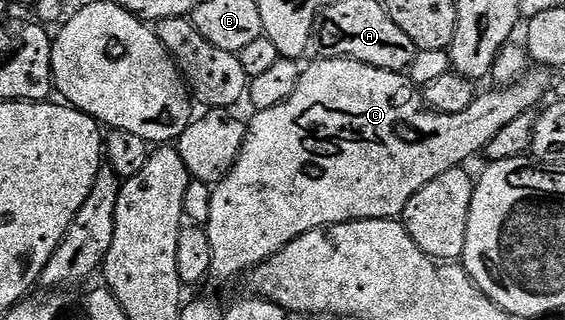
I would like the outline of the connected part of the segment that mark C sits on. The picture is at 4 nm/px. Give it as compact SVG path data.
M319 58L319 63L314 63L309 68L303 70L302 75L298 78L296 89L280 105L272 109L264 109L257 112L248 123L244 131L241 151L238 159L234 163L231 171L220 180L213 188L214 196L212 197L212 213L208 221L204 224L208 233L208 241L212 241L212 265L210 266L210 275L218 279L234 279L237 275L245 276L247 272L263 263L266 259L276 254L280 249L284 249L296 237L304 233L314 231L318 227L329 227L331 223L351 223L354 219L398 219L402 210L408 205L408 201L419 191L428 185L440 173L448 173L448 169L463 166L474 154L481 152L487 145L488 141L508 125L508 121L516 121L516 117L533 112L534 106L542 99L542 94L548 91L546 79L541 75L541 70L531 70L529 73L517 79L514 83L508 83L499 86L498 91L486 91L479 94L464 109L464 113L455 115L445 115L430 110L422 102L422 96L416 90L413 83L405 74L397 71L385 71L379 67L373 67L367 63L357 63L355 59L327 59Z

